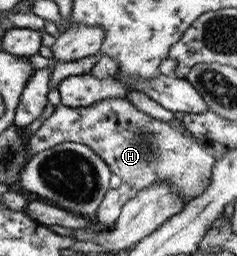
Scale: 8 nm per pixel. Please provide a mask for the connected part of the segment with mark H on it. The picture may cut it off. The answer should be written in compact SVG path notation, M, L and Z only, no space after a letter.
M109 97L95 101L92 105L79 108L56 106L49 110L42 124L27 139L28 158L39 151L50 149L58 143L70 141L89 147L108 169L116 174L122 182L128 184L135 192L148 187L158 180L165 181L171 188L183 197L185 203L199 196L210 183L211 169L215 159L205 151L204 144L190 137L184 137L184 129L154 120L154 118L138 111L125 97Z

